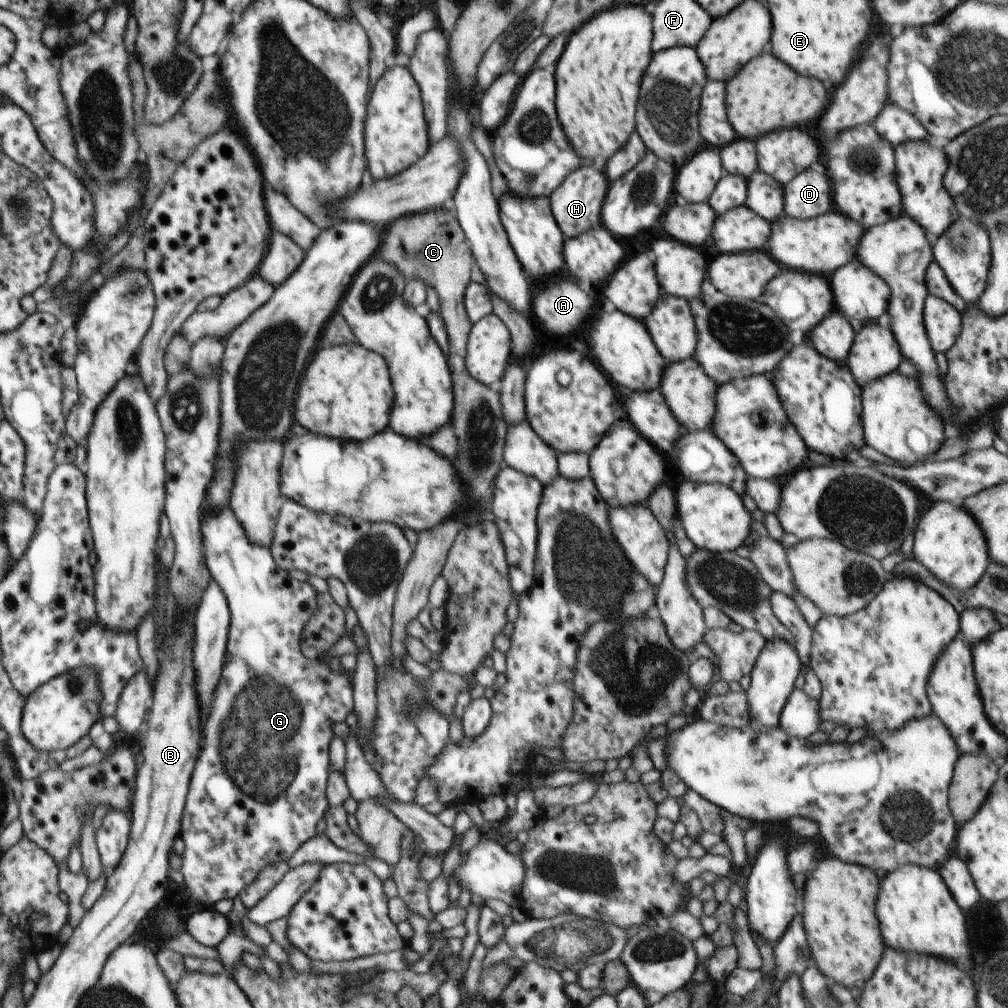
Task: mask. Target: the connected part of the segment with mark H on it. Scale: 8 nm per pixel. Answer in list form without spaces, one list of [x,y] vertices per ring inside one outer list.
[[[588,163],[570,172],[564,182],[551,194],[549,201],[552,214],[565,238],[576,238],[594,226],[602,226],[601,210],[610,183],[600,163]]]

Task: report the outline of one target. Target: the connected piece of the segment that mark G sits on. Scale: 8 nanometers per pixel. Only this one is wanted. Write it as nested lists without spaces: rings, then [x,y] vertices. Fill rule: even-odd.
[[[216,508],[216,510],[212,510],[212,514],[201,515],[200,532],[206,568],[210,572],[211,578],[214,578],[218,582],[218,586],[222,588],[226,600],[229,601],[232,622],[230,623],[229,644],[220,674],[220,682],[214,690],[212,708],[210,708],[210,714],[204,722],[206,736],[204,736],[204,746],[202,746],[202,760],[198,760],[198,768],[194,768],[188,798],[185,802],[185,811],[182,814],[181,833],[185,848],[184,854],[181,856],[182,868],[180,868],[180,872],[184,876],[184,891],[188,892],[192,899],[200,900],[207,908],[213,908],[214,904],[222,904],[224,899],[234,899],[240,895],[266,867],[290,860],[302,844],[316,835],[318,821],[323,818],[324,813],[329,808],[327,801],[327,784],[328,778],[330,778],[330,771],[328,770],[330,765],[329,748],[330,742],[334,738],[333,726],[335,724],[332,720],[340,720],[340,712],[342,712],[342,720],[350,712],[353,712],[354,698],[352,682],[346,673],[332,672],[330,664],[322,662],[320,657],[310,659],[302,654],[300,639],[303,628],[309,622],[310,616],[318,610],[318,600],[316,600],[318,592],[316,589],[308,581],[301,582],[288,576],[287,572],[276,564],[270,547],[252,544],[250,537],[246,536],[245,528],[242,528],[231,508]]]

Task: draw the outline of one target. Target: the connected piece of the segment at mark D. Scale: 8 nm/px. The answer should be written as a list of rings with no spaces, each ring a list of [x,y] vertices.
[[[810,166],[784,185],[785,215],[810,219],[835,210],[832,194],[829,175]]]

